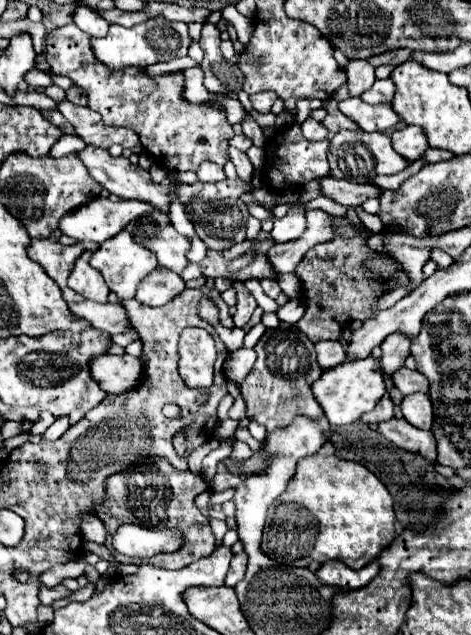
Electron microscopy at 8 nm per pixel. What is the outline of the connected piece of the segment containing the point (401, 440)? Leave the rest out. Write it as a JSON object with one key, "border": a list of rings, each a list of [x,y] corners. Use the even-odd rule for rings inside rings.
{"border":[[[391,418],[387,422],[381,422],[379,434],[383,434],[397,448],[421,454],[431,464],[435,464],[435,460],[437,460],[433,432],[431,430],[419,430],[419,428],[411,426],[405,418],[399,418],[399,420]]]}

